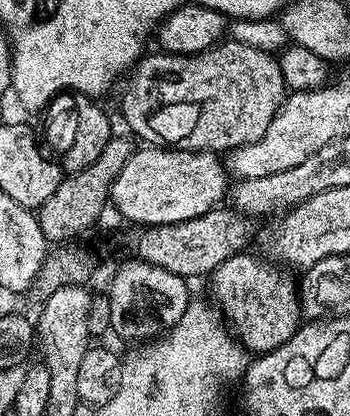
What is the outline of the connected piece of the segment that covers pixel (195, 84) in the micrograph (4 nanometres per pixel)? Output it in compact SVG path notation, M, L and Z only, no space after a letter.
M231 38L193 56L159 55L141 56L123 81L124 89L120 92L120 112L128 123L127 131L137 141L144 140L140 142L145 145L161 144L166 148L181 148L187 152L224 154L233 148L258 142L258 138L266 134L266 126L270 126L286 99L284 79L277 57Z

